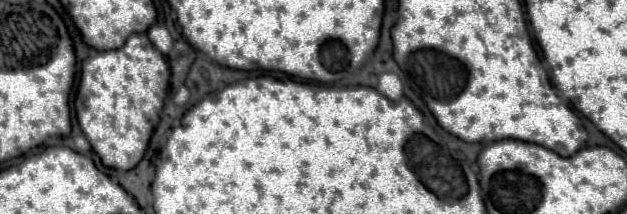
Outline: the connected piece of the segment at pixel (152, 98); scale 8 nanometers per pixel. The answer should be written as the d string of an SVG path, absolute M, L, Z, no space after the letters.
M133 33L123 47L115 51L99 51L83 61L81 83L75 97L77 121L105 167L129 171L143 159L145 149L149 145L149 137L159 123L159 113L163 109L169 91L169 77L171 69L167 59L159 49L153 47L153 43L145 33Z

